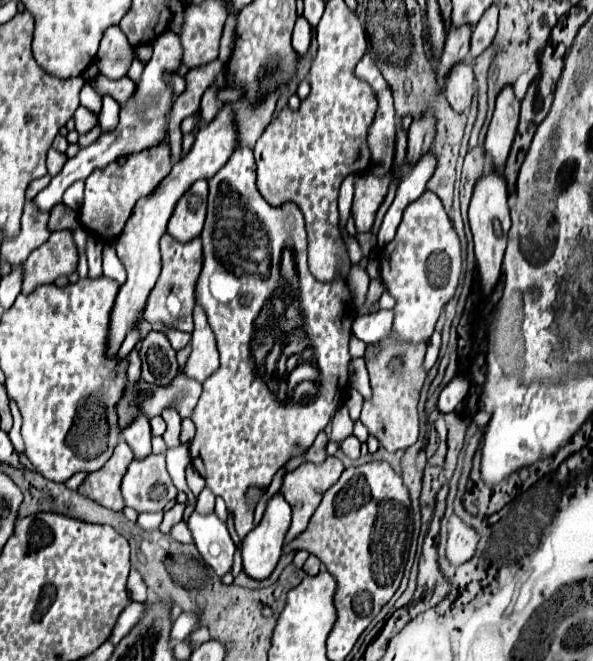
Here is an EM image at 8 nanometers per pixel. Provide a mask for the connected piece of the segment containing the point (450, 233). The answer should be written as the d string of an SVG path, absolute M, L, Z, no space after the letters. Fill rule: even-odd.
M425 192L403 214L397 236L381 250L381 280L395 298L393 330L405 342L427 342L443 306L455 294L461 274L461 250L457 232L447 218L441 200Z

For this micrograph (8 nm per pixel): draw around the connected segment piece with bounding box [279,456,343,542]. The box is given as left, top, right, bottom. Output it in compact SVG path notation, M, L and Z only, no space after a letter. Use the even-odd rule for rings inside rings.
M329 456L323 464L303 462L297 470L289 472L289 474L283 478L283 486L281 486L279 492L283 494L283 498L289 502L291 510L293 510L293 514L291 514L293 518L291 518L291 526L289 526L289 530L287 530L287 538L285 538L285 542L291 542L295 536L299 536L299 534L307 528L309 518L313 516L315 508L321 504L321 498L323 498L325 490L327 490L329 486L333 486L333 484L339 480L341 472L343 472L343 464L341 464L341 460L335 458L335 456Z

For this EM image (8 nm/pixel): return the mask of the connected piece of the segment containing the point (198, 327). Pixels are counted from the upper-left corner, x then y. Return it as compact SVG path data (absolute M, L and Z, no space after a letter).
M199 302L195 304L193 310L193 322L195 322L193 340L191 340L193 352L183 372L193 380L203 382L219 368L219 352L217 352L215 336L211 332L211 326L207 324L207 316L203 316L203 308L199 308Z

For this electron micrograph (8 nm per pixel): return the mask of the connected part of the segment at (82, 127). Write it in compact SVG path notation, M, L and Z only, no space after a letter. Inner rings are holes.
M79 106L79 108L75 110L73 120L75 120L75 130L77 130L79 134L87 134L91 128L97 126L97 118L95 118L87 108L83 108L83 106Z

